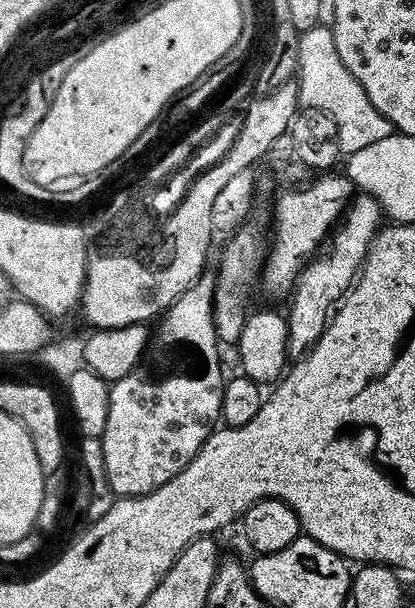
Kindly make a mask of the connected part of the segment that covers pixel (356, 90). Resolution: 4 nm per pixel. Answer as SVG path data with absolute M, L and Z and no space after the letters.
M319 25L299 36L296 84L299 104L302 107L320 109L332 117L337 129L340 150L343 154L349 155L368 147L371 143L376 143L377 140L386 139L394 132L394 128L390 120L376 111L363 87L344 67L340 53L336 49L336 41L335 32L325 25Z

